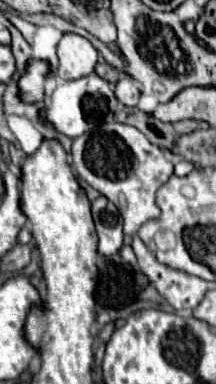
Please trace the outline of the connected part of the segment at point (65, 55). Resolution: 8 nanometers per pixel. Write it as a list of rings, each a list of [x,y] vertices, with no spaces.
[[[65,33],[57,45],[59,65],[57,75],[61,79],[79,79],[91,75],[97,65],[97,49],[81,35]]]

